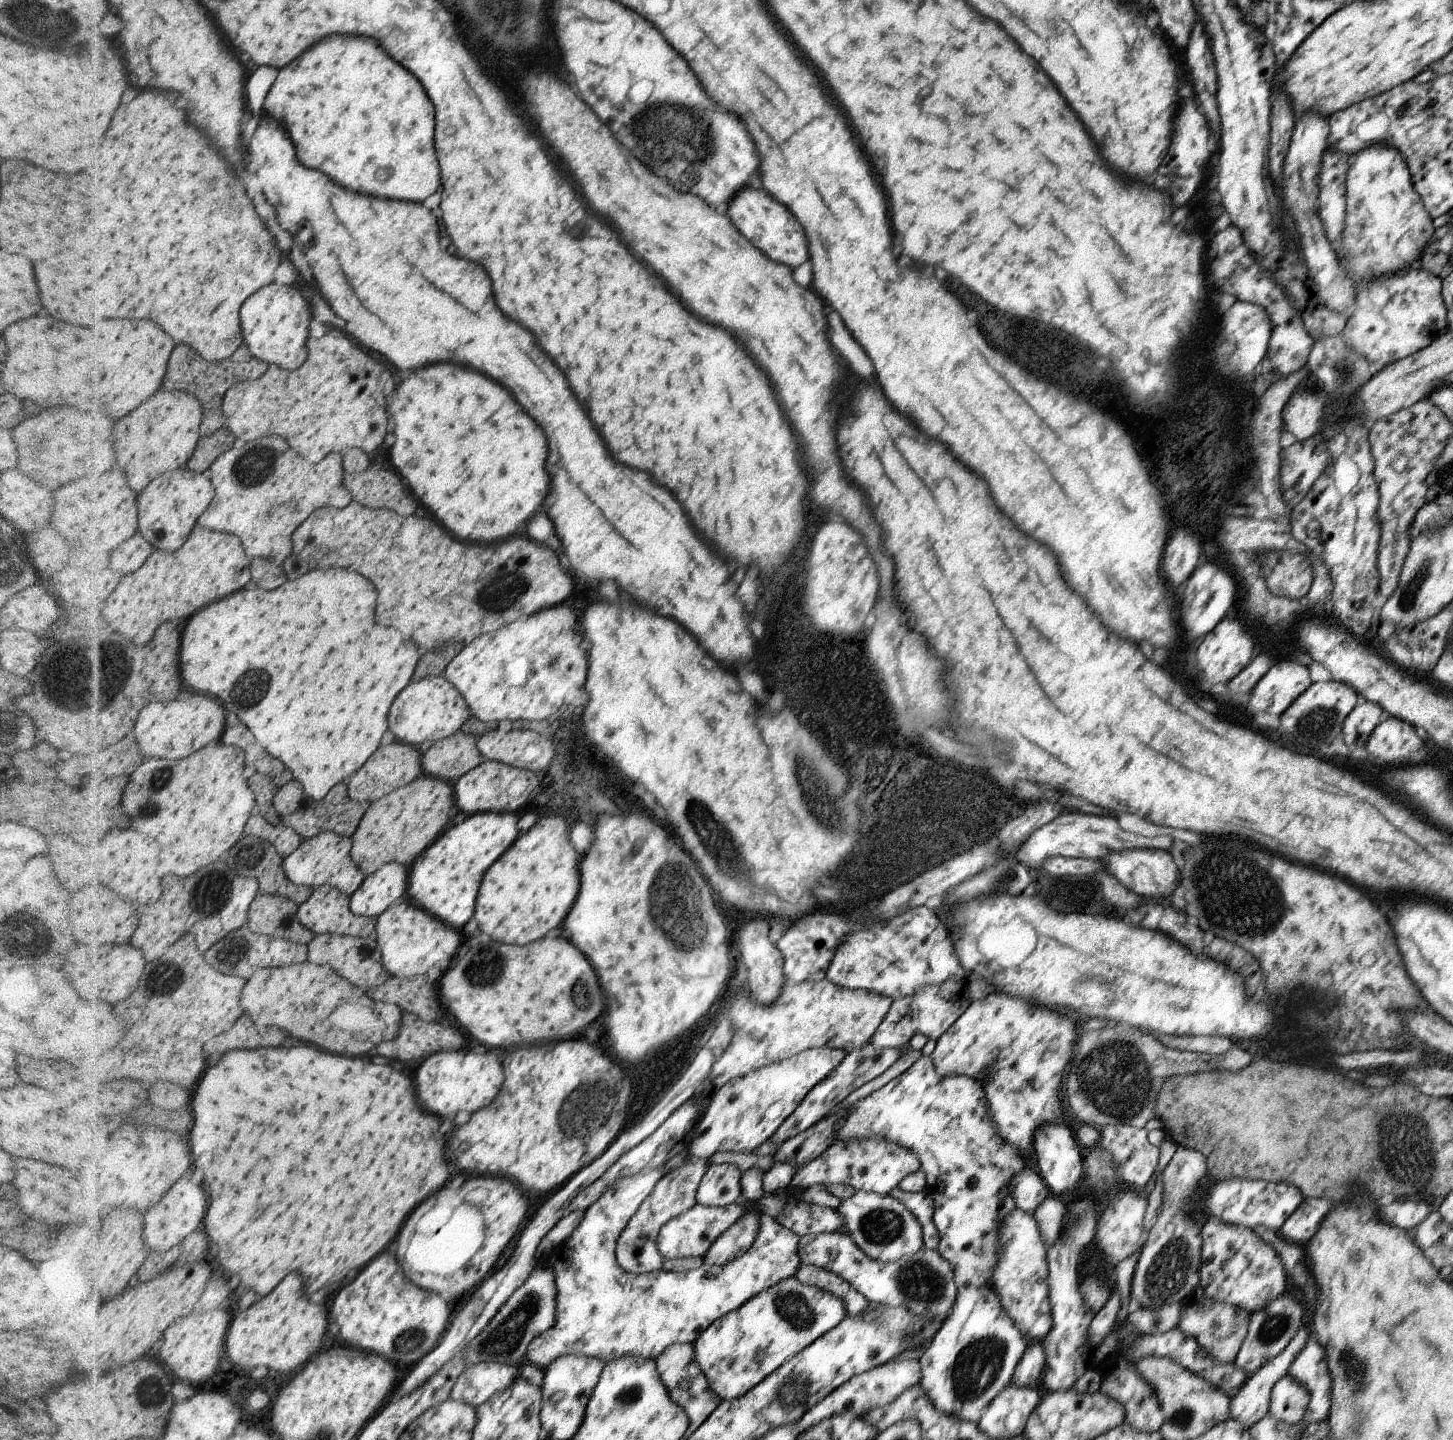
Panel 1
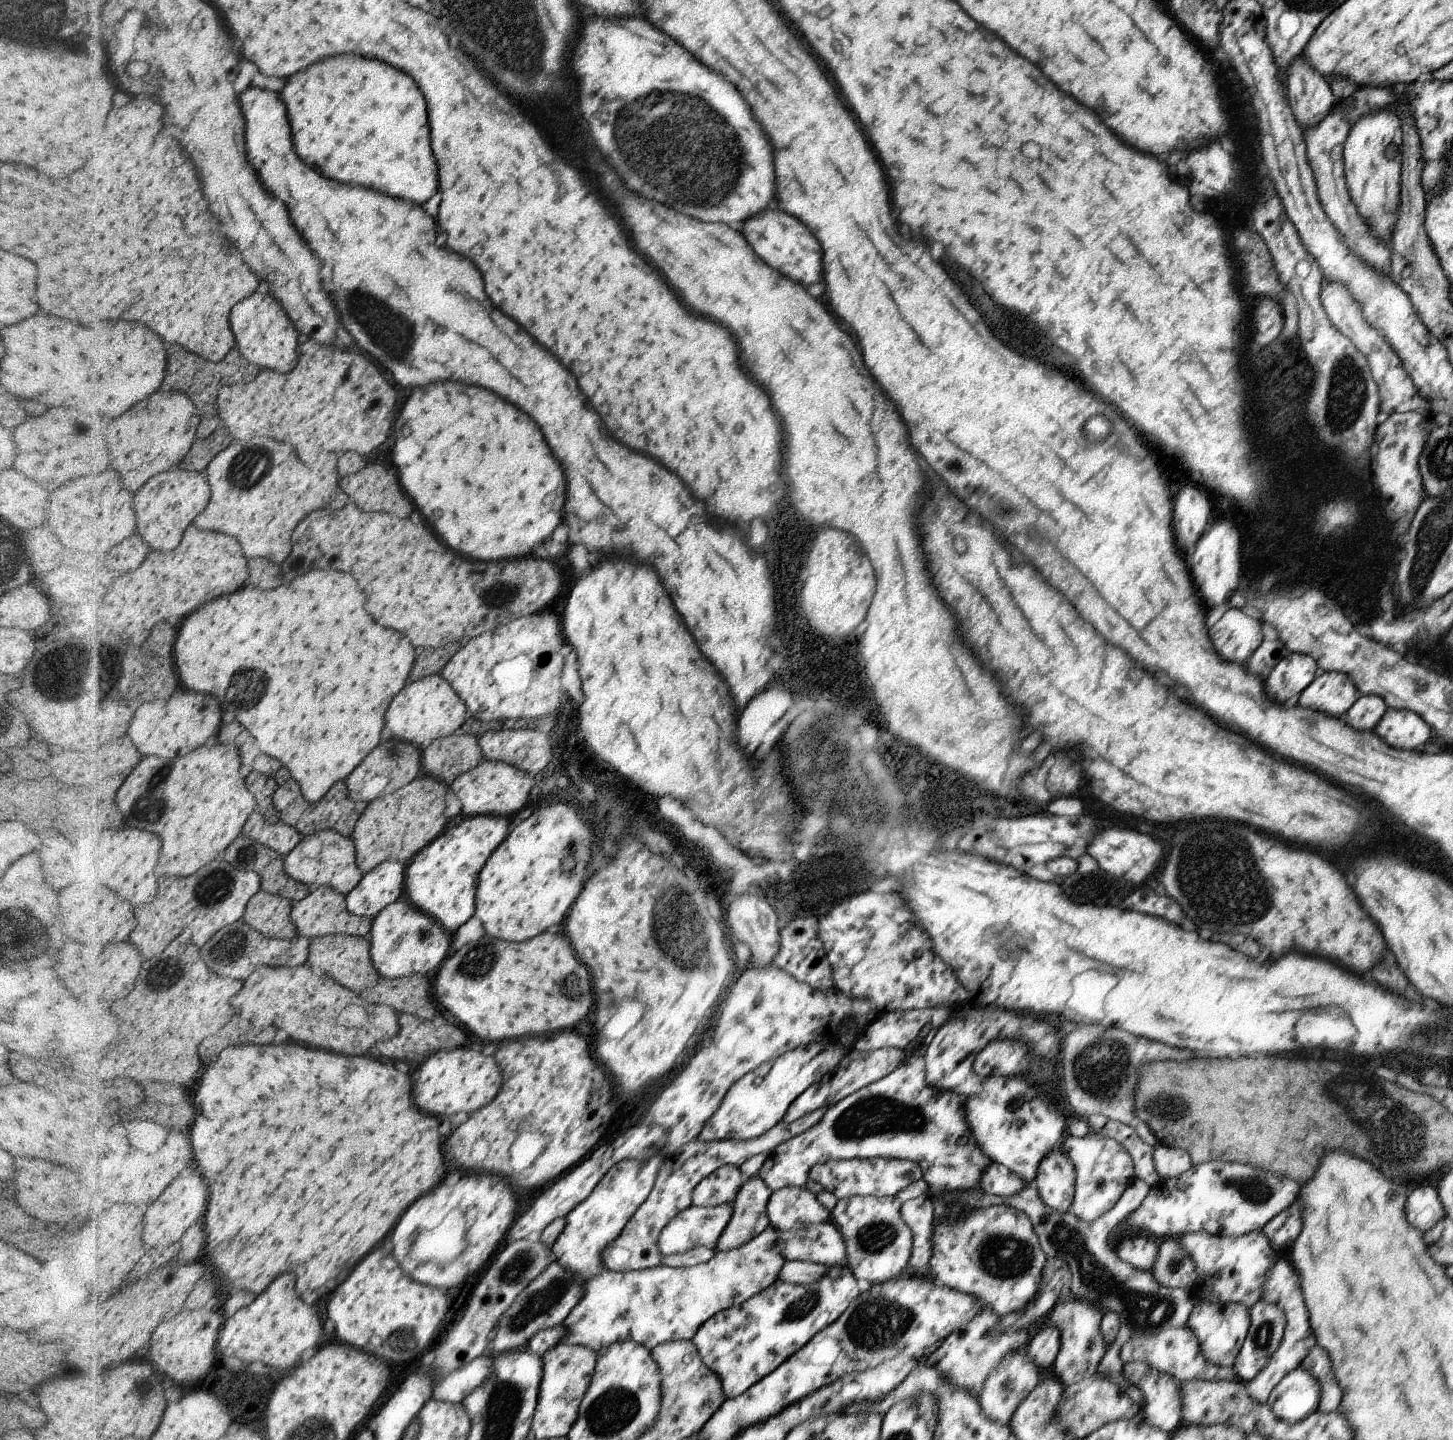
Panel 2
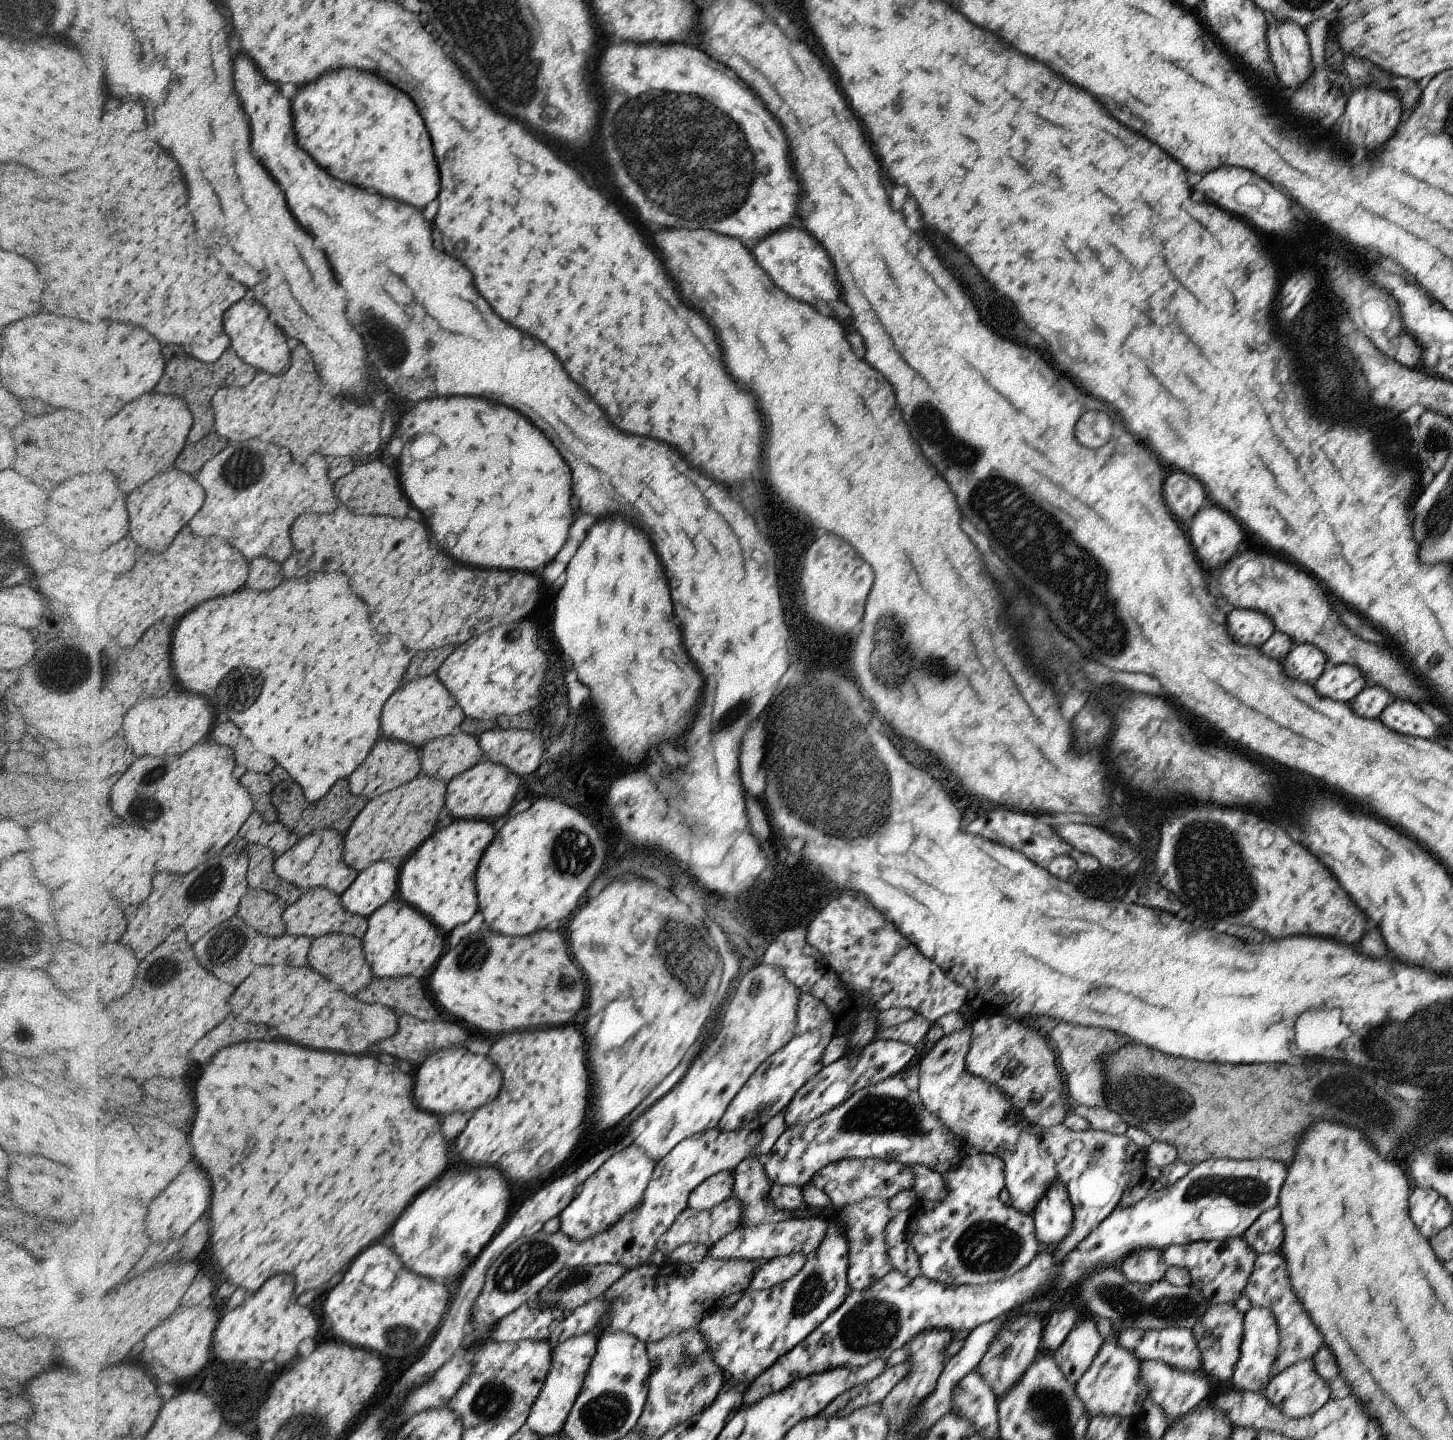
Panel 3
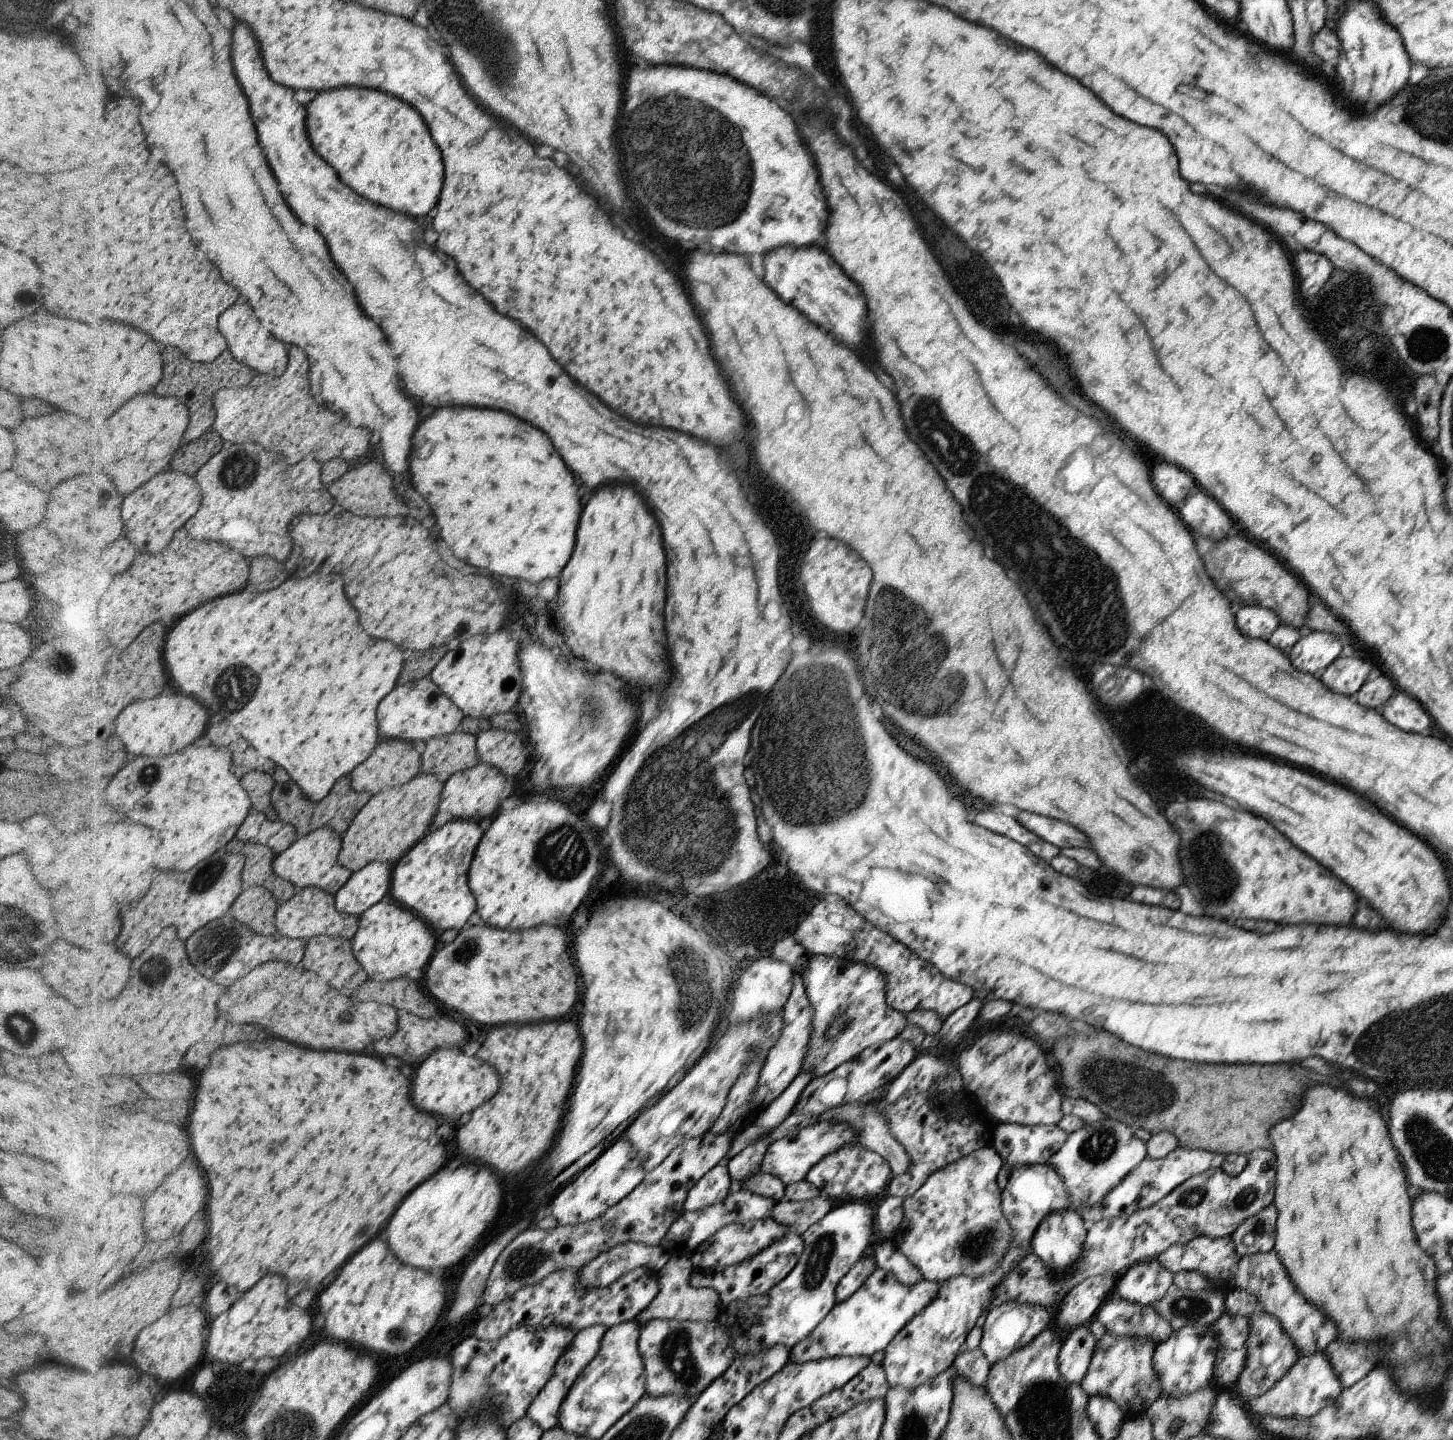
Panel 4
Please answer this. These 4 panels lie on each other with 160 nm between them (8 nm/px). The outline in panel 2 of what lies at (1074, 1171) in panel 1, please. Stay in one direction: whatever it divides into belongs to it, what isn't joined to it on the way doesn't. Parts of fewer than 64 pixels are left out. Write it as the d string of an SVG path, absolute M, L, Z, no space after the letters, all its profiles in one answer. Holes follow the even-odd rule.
M1057 1145L1041 1162L1034 1185L1046 1206L1066 1214L1073 1203L1076 1179L1077 1172L1074 1172L1072 1160Z

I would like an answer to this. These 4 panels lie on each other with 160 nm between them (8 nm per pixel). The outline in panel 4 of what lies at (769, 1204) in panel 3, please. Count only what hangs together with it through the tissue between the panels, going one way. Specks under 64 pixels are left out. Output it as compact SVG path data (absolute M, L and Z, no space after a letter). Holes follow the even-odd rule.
M758 1140L758 1142L754 1142L754 1144L746 1146L744 1150L738 1152L738 1154L729 1160L727 1163L729 1173L735 1184L742 1184L742 1182L746 1182L752 1174L761 1172L762 1160L770 1148L770 1144L768 1140ZM825 1195L806 1201L777 1202L771 1218L779 1224L796 1227L804 1235L806 1230L831 1212L834 1206L832 1199Z

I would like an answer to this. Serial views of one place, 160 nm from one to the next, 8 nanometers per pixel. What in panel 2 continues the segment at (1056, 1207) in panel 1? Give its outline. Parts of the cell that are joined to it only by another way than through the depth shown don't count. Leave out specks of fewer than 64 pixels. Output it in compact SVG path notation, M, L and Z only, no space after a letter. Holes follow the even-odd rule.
M1135 1179L1118 1200L1114 1207L1100 1216L1094 1222L1082 1222L1080 1218L1076 1218L1069 1211L1066 1214L1060 1214L1056 1210L1052 1210L1050 1206L1046 1206L1034 1184L1026 1185L1018 1194L1012 1196L997 1196L984 1193L979 1190L960 1190L960 1192L932 1192L929 1190L930 1196L936 1196L948 1204L958 1204L964 1208L982 1209L994 1205L1012 1206L1024 1212L1032 1221L1033 1228L1037 1232L1038 1239L1041 1244L1042 1251L1048 1258L1064 1258L1069 1263L1071 1278L1068 1288L1070 1292L1078 1298L1080 1302L1094 1304L1098 1310L1103 1313L1112 1310L1120 1316L1120 1327L1117 1331L1117 1338L1114 1338L1112 1346L1108 1348L1100 1366L1098 1366L1097 1374L1106 1376L1108 1380L1112 1380L1114 1384L1118 1384L1118 1388L1122 1388L1124 1393L1128 1394L1128 1389L1132 1388L1128 1384L1123 1372L1123 1362L1120 1360L1120 1350L1128 1340L1132 1338L1145 1336L1146 1334L1154 1335L1164 1330L1172 1328L1187 1327L1192 1308L1196 1306L1199 1300L1194 1298L1191 1289L1186 1288L1166 1288L1162 1284L1156 1282L1156 1278L1151 1272L1136 1270L1126 1261L1122 1261L1115 1250L1110 1248L1108 1244L1108 1236L1112 1230L1116 1230L1124 1219L1128 1218L1146 1198L1150 1192L1148 1184L1142 1180Z

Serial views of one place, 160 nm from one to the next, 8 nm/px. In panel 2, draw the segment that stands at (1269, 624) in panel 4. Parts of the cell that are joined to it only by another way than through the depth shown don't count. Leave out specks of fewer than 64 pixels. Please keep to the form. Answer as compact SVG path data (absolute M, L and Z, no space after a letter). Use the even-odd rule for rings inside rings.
M1236 604L1210 628L1208 636L1216 654L1226 662L1244 664L1248 656L1260 646L1260 622L1236 610Z

